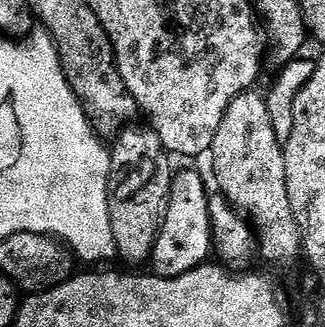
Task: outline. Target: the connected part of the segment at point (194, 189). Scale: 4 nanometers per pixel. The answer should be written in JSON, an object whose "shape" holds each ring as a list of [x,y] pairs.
{"shape":[[[183,169],[180,173],[178,170],[172,176],[167,210],[163,216],[163,223],[159,226],[159,234],[149,262],[150,268],[155,268],[152,269],[154,276],[185,275],[204,264],[212,256],[210,202],[211,197],[209,192],[207,193],[207,185],[197,170]]]}

